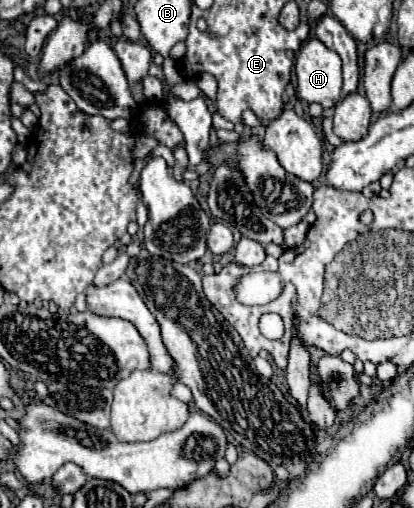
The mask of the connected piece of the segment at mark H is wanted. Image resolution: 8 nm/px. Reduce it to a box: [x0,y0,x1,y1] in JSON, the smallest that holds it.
[296,39,342,107]

